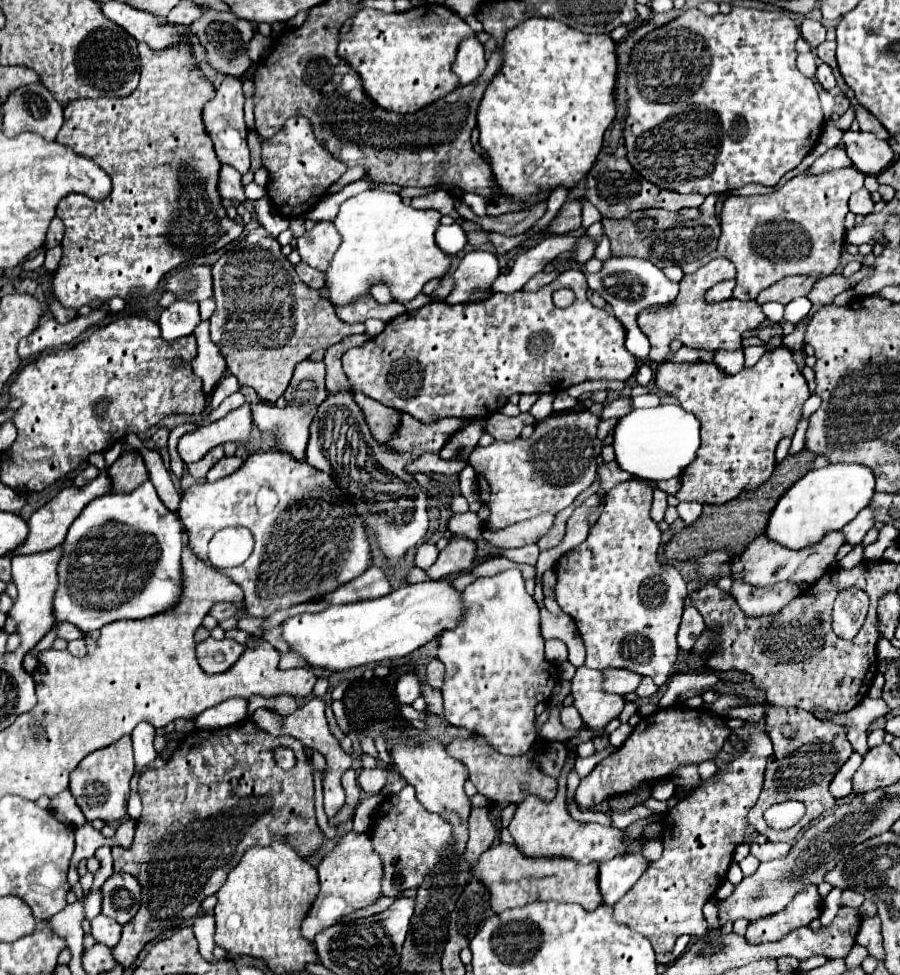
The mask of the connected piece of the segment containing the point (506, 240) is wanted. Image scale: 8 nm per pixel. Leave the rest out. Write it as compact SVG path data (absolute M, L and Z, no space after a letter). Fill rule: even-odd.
M485 232L485 234L489 237L489 241L495 245L497 255L503 255L509 249L521 245L525 241L525 235L527 235L527 233L521 233L521 235L515 235L515 237L507 237L507 235L501 235L501 233Z

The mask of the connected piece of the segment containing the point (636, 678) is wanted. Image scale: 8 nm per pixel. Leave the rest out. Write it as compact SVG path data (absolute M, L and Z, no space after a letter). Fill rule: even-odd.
M607 669L607 681L603 683L603 689L607 689L607 693L615 693L615 695L635 693L641 679L643 679L641 675L631 673L627 669Z

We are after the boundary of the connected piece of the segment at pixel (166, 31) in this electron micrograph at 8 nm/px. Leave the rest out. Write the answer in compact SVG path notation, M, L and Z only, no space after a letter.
M107 1L101 5L101 11L107 19L111 19L113 23L117 23L119 27L123 27L129 35L133 35L137 41L143 41L147 45L151 45L151 49L165 49L167 45L173 45L179 41L179 35L189 35L189 43L193 47L193 57L197 61L197 65L201 63L201 59L205 57L201 43L197 41L197 37L191 33L189 27L175 27L169 25L165 19L155 17L151 13L143 13L137 9L131 9L129 5L123 3L115 3L115 1Z

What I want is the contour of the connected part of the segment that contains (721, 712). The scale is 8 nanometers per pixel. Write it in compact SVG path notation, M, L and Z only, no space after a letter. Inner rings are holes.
M723 693L719 695L719 699L711 705L707 705L707 709L719 717L729 719L729 709L735 709L739 705L761 705L763 713L765 713L765 729L773 741L773 755L767 759L767 769L765 769L765 781L763 781L763 789L761 795L757 799L757 803L749 809L747 813L747 823L761 835L765 835L769 841L785 841L791 843L797 839L797 835L801 833L803 827L807 827L813 819L817 819L821 813L825 813L827 809L833 809L835 805L835 797L831 797L829 793L829 783L833 781L835 773L837 773L837 763L839 767L851 757L853 749L847 741L847 731L841 725L835 723L827 723L827 721L819 721L815 719L809 711L799 709L799 707L777 707L771 705L767 701L755 701L755 699L747 699L747 697L739 697L739 695L729 695ZM789 725L795 735L793 737L785 737L783 735L783 727ZM787 799L797 799L801 801L807 811L805 817L793 825L791 829L785 831L775 831L769 829L767 823L763 821L763 811L775 803L787 801Z

